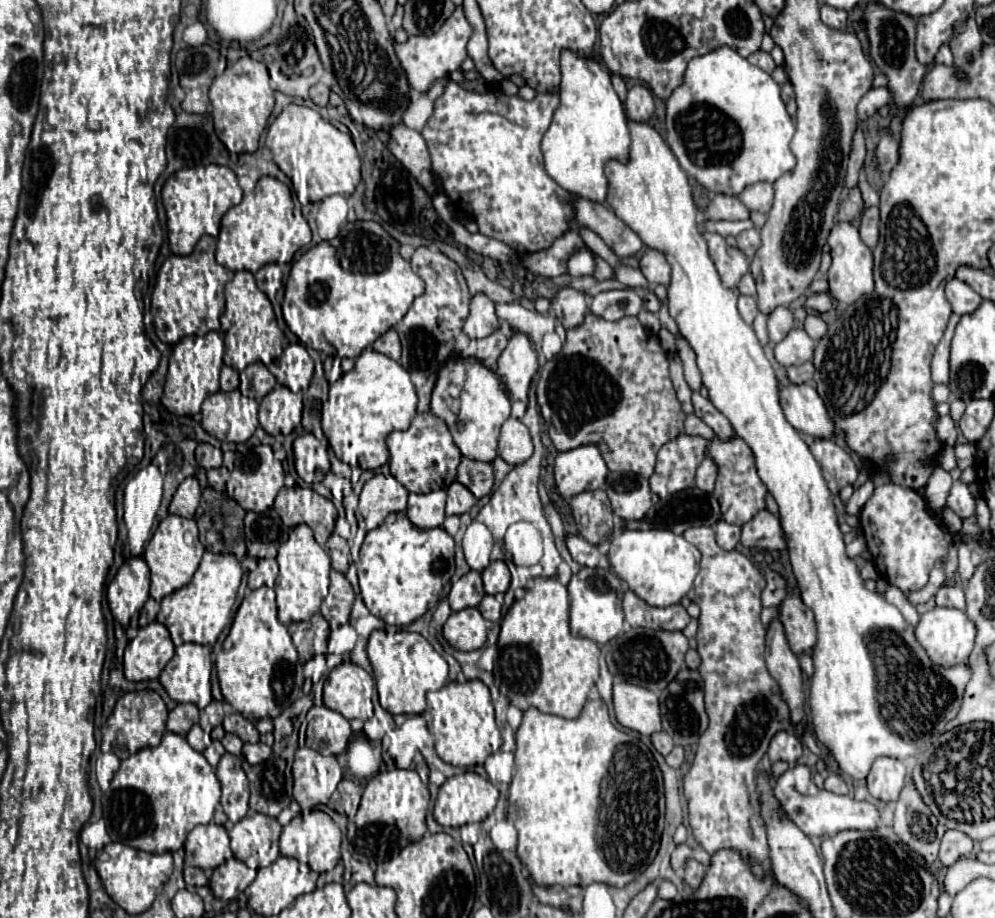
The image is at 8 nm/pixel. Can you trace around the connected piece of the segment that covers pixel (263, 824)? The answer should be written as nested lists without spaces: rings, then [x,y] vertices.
[[[254,813],[238,821],[230,831],[232,853],[234,859],[246,863],[248,869],[256,871],[261,867],[268,867],[280,857],[278,851],[278,837],[280,837],[280,823],[274,817]]]

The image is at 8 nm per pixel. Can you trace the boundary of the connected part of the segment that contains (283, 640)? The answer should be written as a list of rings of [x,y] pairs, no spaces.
[[[252,572],[255,578],[249,578],[248,587],[254,591],[250,591],[238,607],[230,633],[222,645],[224,651],[216,657],[216,671],[224,701],[250,721],[278,717],[298,697],[302,697],[304,683],[302,665],[298,665],[298,653],[288,627],[278,621],[274,589],[261,587],[259,572]]]

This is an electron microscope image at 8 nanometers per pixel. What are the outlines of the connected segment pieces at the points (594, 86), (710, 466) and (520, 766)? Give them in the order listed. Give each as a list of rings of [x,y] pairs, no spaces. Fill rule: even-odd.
[[[562,49],[560,67],[560,105],[542,137],[544,167],[562,189],[590,201],[604,201],[608,195],[608,181],[604,175],[606,161],[618,159],[624,163],[630,151],[624,107],[612,87],[610,71],[594,55],[582,57],[572,49]]]
[[[706,457],[706,459],[698,465],[698,469],[696,469],[696,479],[694,479],[694,483],[696,483],[696,487],[698,487],[700,491],[704,491],[704,493],[712,493],[716,475],[718,475],[718,467],[714,465],[712,459]]]
[[[602,699],[586,701],[578,719],[548,715],[536,707],[524,711],[522,725],[516,731],[516,775],[510,785],[508,819],[518,831],[518,857],[536,885],[586,887],[590,883],[606,883],[610,887],[626,887],[634,881],[630,871],[610,871],[606,859],[598,855],[598,843],[594,843],[594,823],[598,823],[598,783],[602,783],[602,775],[606,775],[610,755],[614,755],[618,743],[622,743],[622,731],[610,723]]]

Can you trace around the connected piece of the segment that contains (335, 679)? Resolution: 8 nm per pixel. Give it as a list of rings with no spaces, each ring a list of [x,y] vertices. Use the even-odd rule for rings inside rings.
[[[344,661],[328,675],[324,685],[324,705],[346,719],[366,721],[372,717],[372,691],[374,679],[362,667]]]

